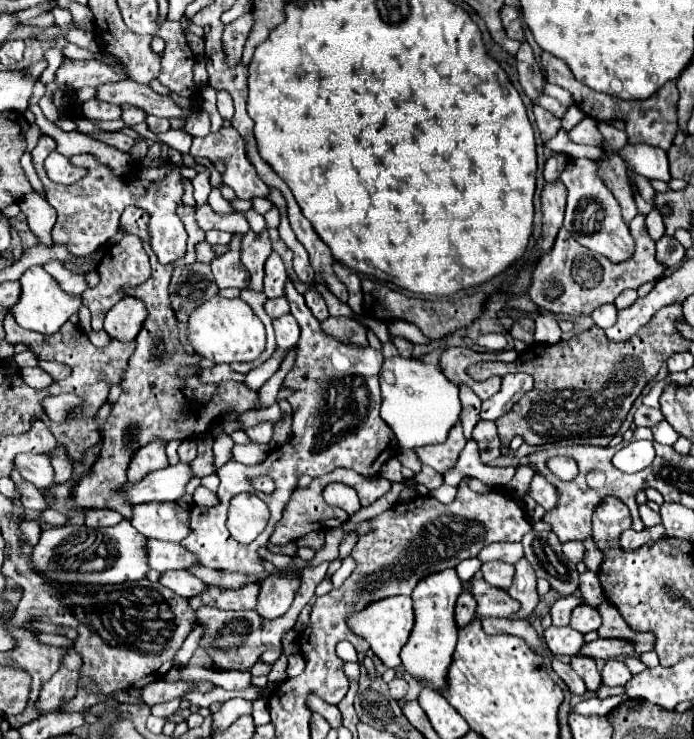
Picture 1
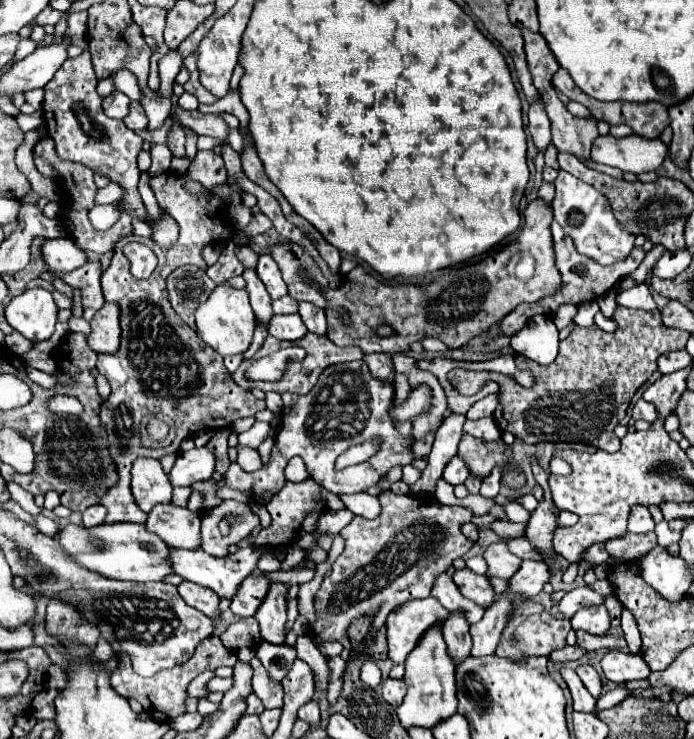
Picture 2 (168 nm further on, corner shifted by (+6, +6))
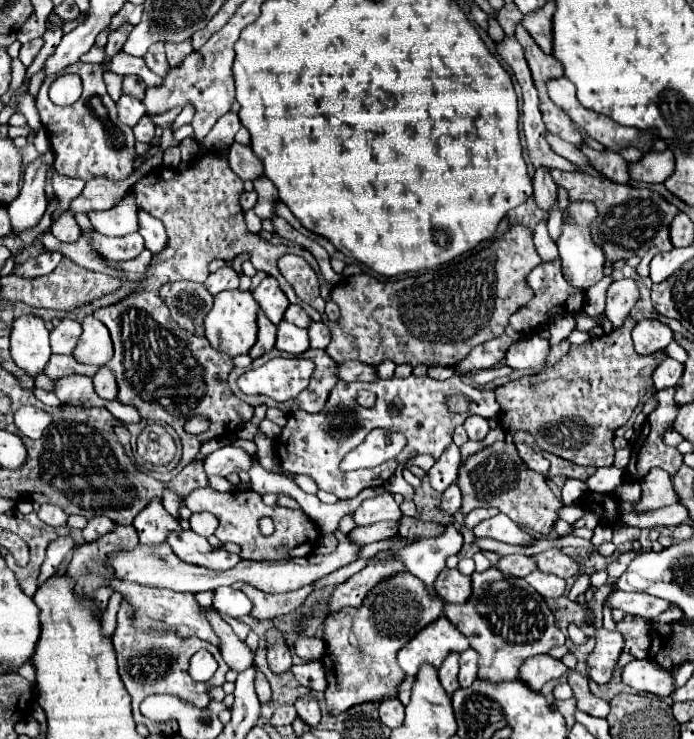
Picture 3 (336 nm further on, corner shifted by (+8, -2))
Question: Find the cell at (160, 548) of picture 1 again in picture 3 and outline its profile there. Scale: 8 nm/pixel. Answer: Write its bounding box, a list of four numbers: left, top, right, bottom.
[213,587,253,617]

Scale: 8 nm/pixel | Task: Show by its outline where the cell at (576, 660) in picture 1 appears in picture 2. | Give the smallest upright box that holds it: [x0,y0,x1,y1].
[577,665,601,697]

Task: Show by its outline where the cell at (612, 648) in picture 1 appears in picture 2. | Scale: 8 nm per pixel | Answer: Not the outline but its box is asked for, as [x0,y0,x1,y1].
[549,645,587,663]

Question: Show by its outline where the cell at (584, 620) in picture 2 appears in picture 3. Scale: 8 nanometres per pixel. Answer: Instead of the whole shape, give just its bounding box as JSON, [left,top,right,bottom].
[587,629,623,685]

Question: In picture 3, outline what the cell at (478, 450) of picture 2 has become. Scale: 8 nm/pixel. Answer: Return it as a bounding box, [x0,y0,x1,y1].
[457,441,563,539]

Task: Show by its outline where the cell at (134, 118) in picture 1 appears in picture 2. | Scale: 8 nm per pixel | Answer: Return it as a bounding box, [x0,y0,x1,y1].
[123,101,147,131]

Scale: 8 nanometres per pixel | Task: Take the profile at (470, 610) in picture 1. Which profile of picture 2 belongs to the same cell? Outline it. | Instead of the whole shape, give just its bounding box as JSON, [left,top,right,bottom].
[443,613,471,663]

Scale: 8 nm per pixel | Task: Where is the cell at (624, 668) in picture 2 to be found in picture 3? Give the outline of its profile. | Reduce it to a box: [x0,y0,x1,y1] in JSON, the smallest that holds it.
[623,657,677,697]

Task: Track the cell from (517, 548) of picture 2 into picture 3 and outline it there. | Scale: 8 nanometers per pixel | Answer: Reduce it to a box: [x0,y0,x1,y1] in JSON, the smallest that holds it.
[535,549,581,579]

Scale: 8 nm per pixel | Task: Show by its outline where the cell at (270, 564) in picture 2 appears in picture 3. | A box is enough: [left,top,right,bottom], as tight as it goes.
[169,531,241,571]

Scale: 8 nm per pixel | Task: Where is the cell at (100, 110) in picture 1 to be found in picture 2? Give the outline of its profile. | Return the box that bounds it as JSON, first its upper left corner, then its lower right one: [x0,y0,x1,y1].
[105,91,130,119]

